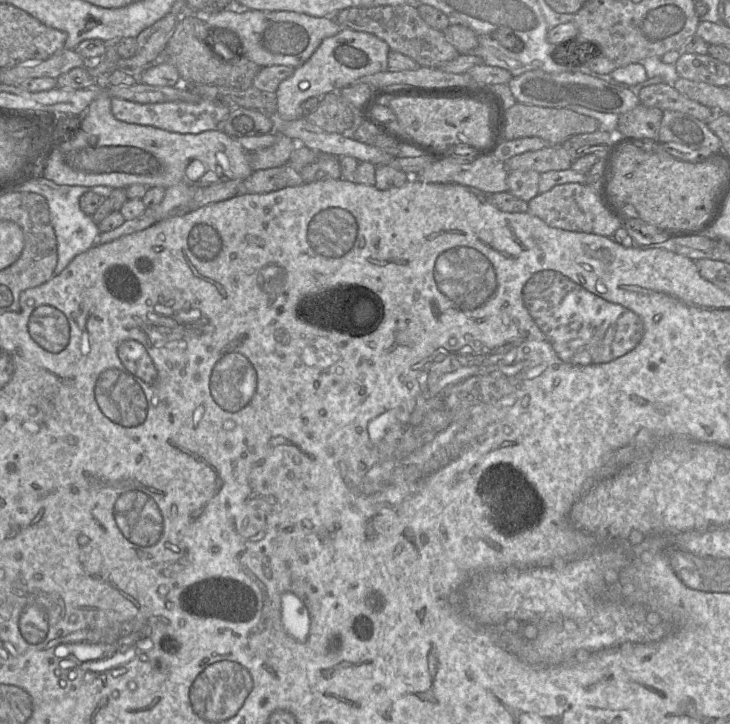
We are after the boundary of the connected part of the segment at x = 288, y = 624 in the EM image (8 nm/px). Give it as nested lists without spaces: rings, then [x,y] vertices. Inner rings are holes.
[[[291,593],[282,595],[282,623],[287,634],[298,641],[308,637],[310,616],[306,606]]]

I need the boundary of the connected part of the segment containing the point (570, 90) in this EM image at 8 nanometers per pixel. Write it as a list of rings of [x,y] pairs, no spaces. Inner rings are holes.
[[[535,69],[513,77],[508,86],[516,102],[545,108],[579,105],[602,113],[621,115],[640,104],[637,94],[629,87],[615,83],[609,77],[594,77],[581,72],[547,73]]]

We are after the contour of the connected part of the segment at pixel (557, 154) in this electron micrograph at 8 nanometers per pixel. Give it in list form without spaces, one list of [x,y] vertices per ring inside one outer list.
[[[551,145],[514,156],[505,164],[508,173],[513,170],[533,170],[542,174],[548,171],[572,169],[573,160],[561,145]]]

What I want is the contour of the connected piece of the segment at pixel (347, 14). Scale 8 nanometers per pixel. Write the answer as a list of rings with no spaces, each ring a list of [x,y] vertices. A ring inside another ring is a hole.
[[[417,5],[350,7],[339,11],[334,20],[342,27],[371,33],[385,41],[390,50],[404,54],[424,67],[440,67],[459,54],[443,31],[430,27],[420,16]]]

